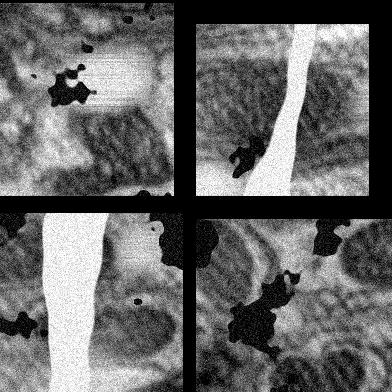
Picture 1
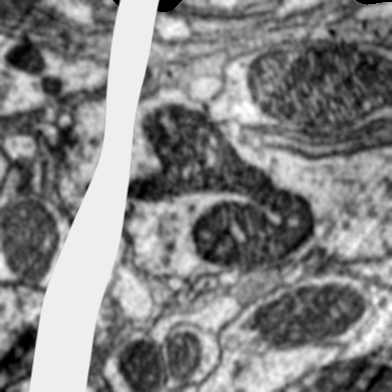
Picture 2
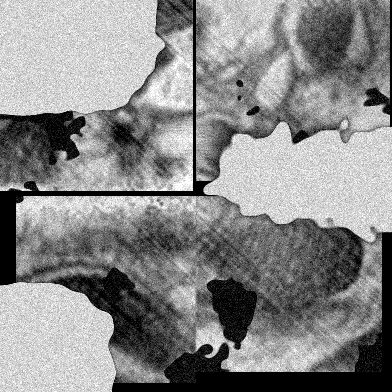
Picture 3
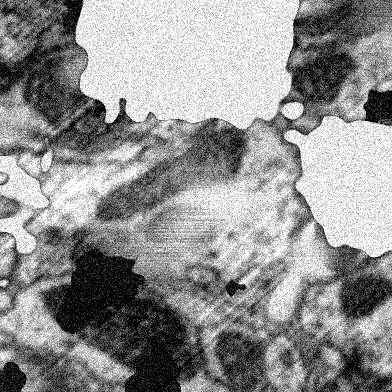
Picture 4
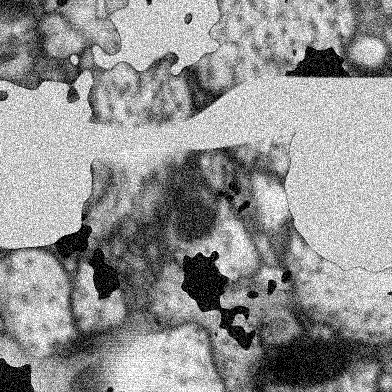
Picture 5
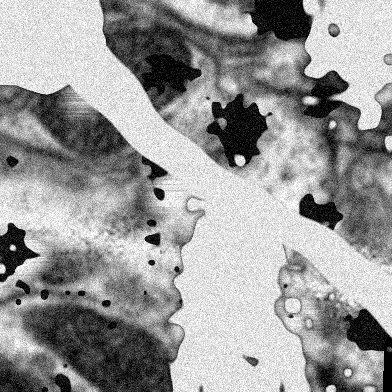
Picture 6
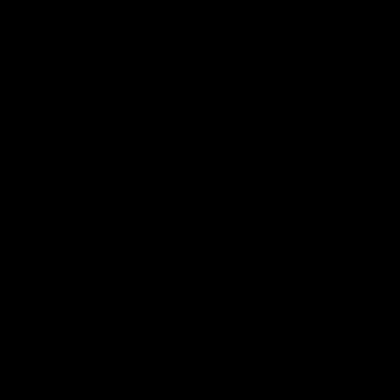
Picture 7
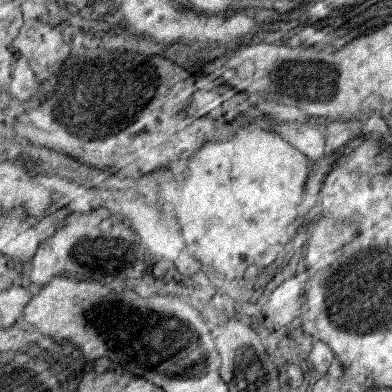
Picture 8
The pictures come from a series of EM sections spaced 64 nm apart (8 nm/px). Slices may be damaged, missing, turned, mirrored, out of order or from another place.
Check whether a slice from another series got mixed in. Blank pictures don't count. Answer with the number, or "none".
5

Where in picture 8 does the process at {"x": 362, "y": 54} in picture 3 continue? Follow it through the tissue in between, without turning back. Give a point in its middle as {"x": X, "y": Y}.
{"x": 325, "y": 244}

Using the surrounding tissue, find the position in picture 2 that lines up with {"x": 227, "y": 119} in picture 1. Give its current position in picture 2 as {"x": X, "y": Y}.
{"x": 295, "y": 101}

